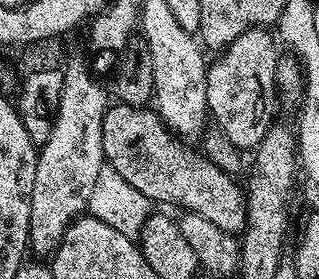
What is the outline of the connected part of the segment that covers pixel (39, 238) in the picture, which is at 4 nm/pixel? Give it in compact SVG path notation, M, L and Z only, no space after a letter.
M80 58L64 65L58 110L53 115L48 143L40 146L36 163L36 183L30 196L29 248L38 253L53 254L70 222L83 216L89 207L91 192L104 164L102 124L108 108L107 90L99 78Z

